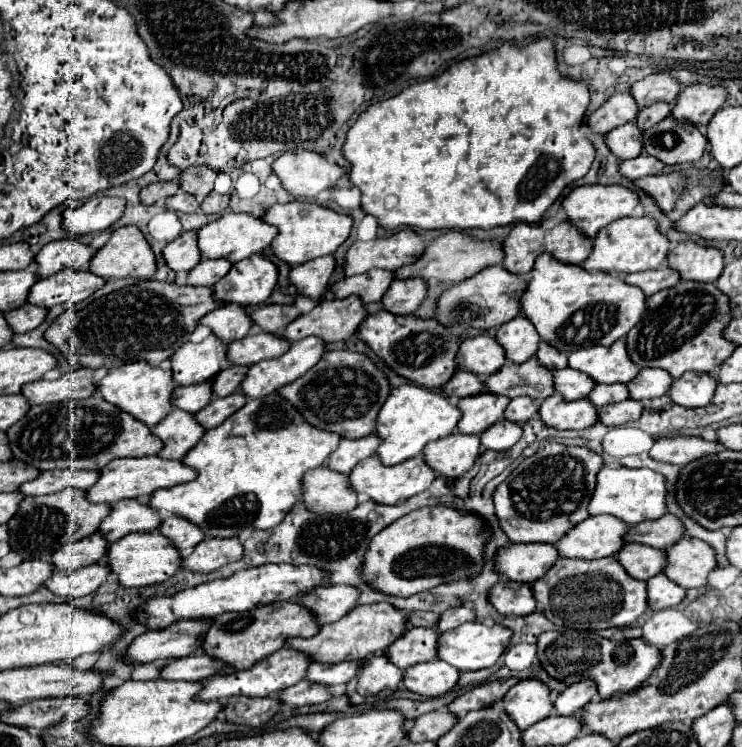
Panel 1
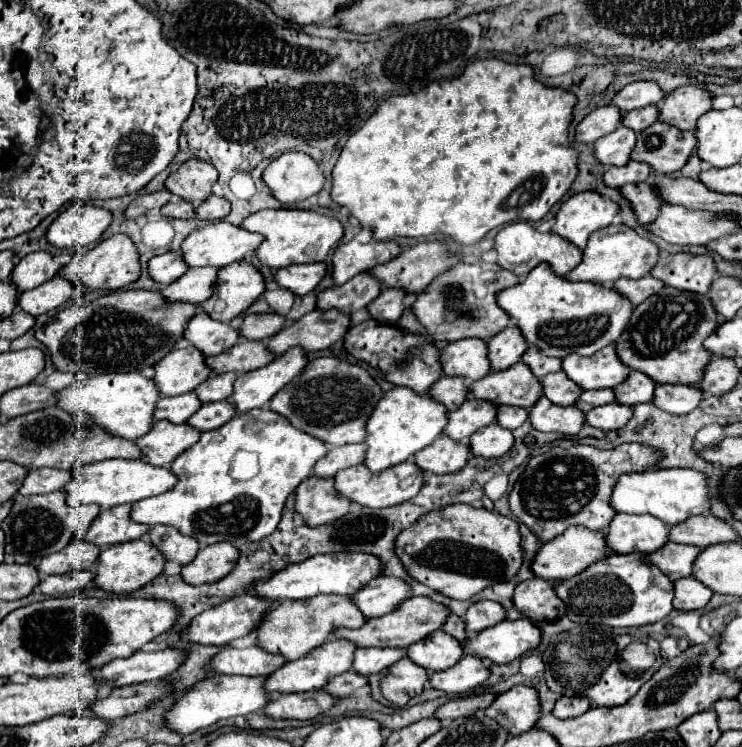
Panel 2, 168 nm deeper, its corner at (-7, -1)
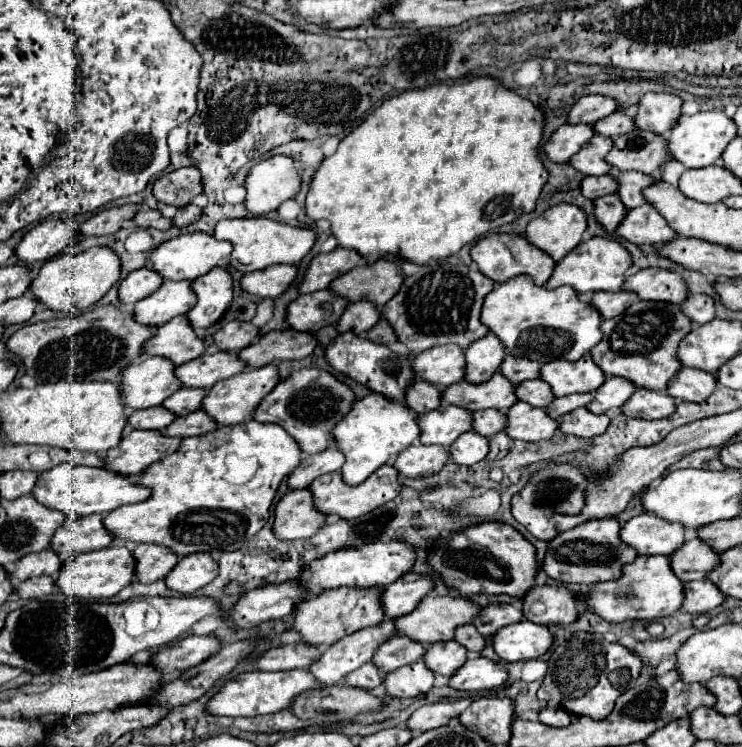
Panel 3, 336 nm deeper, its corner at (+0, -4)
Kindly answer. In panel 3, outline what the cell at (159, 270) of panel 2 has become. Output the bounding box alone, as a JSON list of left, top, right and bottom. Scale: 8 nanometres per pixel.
[118,268,162,304]

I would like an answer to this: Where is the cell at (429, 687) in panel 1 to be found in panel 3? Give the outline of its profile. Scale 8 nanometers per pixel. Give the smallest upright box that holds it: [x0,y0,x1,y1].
[448,658,508,690]

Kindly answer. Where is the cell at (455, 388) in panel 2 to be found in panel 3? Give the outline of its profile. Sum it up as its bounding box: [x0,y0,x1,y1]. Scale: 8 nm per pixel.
[406,382,442,414]

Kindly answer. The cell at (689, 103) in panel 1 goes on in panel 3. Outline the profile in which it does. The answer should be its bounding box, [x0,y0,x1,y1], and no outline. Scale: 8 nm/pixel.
[634,92,682,136]

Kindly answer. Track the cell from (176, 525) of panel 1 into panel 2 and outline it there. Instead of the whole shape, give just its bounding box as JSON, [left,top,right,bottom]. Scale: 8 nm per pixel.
[149,527,199,565]

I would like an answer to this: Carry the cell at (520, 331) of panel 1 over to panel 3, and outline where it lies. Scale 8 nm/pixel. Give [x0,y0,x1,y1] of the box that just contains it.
[464,332,504,384]

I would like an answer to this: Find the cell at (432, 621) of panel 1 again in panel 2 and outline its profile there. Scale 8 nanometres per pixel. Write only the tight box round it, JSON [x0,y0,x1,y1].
[443,613,467,641]

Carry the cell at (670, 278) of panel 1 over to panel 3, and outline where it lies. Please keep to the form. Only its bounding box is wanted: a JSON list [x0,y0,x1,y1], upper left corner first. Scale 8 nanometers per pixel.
[590,292,638,320]

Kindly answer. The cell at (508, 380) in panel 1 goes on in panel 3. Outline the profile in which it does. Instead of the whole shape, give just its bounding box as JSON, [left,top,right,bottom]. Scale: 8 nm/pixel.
[442,372,518,412]

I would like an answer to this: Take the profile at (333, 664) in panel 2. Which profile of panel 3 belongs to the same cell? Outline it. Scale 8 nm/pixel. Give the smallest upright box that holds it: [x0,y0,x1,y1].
[310,618,396,688]

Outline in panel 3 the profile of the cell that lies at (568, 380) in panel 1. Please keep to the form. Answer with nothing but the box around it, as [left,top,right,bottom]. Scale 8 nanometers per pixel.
[514,378,554,408]

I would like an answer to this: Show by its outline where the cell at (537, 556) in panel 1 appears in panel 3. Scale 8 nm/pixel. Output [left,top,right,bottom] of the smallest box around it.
[542,518,638,584]

